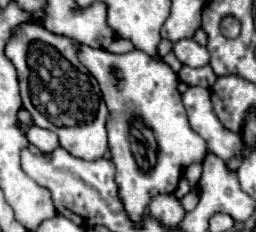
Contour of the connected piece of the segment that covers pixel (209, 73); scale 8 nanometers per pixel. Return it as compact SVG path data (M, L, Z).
M183 66L179 70L179 80L189 84L189 86L203 86L203 88L211 88L213 82L217 80L215 72L209 66L201 66L201 68L191 68L191 66Z

